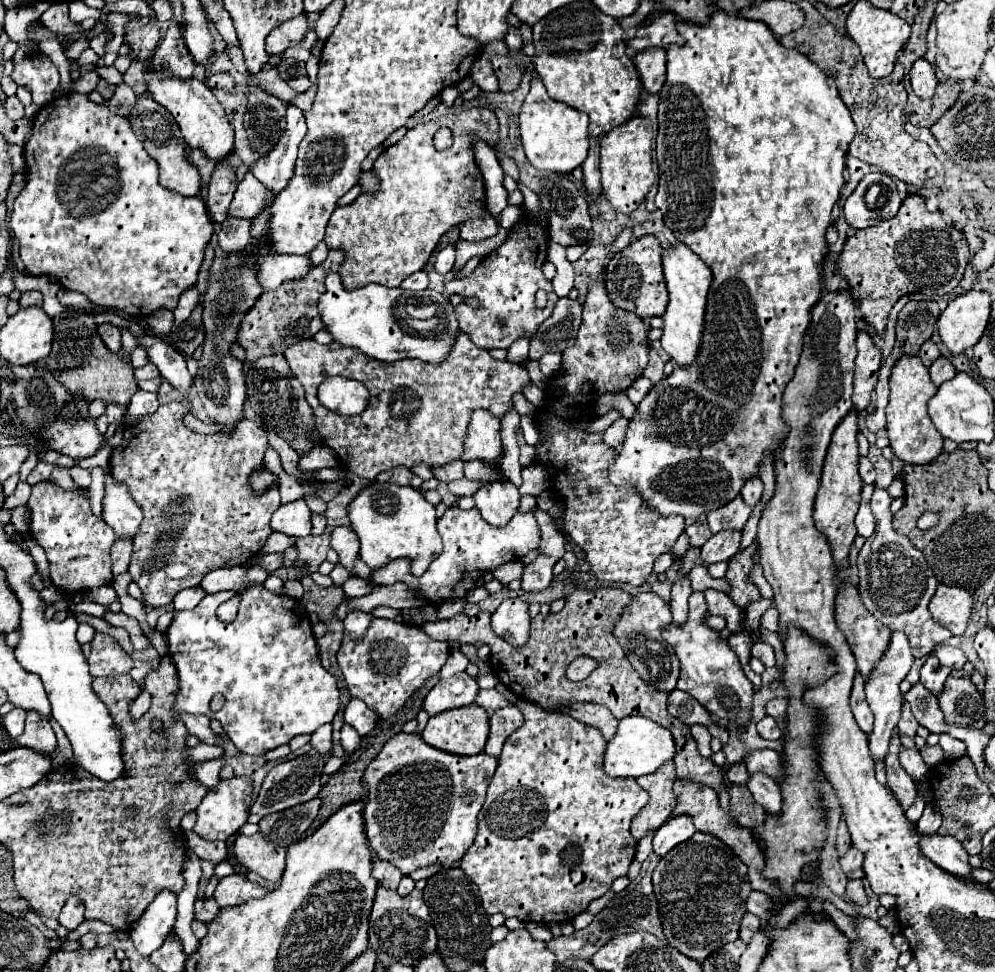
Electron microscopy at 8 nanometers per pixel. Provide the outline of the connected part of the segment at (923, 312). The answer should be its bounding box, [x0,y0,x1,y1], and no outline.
[866,302,940,432]

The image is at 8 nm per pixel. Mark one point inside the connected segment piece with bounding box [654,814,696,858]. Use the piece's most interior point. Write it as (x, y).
(677, 830)

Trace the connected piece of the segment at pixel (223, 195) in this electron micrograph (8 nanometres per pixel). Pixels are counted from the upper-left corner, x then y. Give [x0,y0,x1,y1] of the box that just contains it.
[206,158,238,224]

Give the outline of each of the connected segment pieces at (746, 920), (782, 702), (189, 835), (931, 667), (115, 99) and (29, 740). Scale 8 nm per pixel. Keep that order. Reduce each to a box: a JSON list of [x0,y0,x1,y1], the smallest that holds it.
[[740,912,762,944],[764,698,788,730],[186,830,228,864],[920,656,952,696],[108,84,136,116],[16,712,56,756]]

